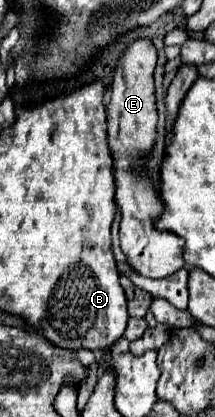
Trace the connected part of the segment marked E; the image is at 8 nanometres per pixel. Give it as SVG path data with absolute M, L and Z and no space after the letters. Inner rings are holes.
M148 38L134 40L118 58L112 78L112 96L108 104L108 146L114 158L116 206L120 208L120 246L128 262L140 276L166 278L184 268L182 248L184 240L174 232L160 232L156 218L162 216L164 204L154 188L150 176L136 168L140 166L156 142L156 102L154 102L154 66L156 48Z

